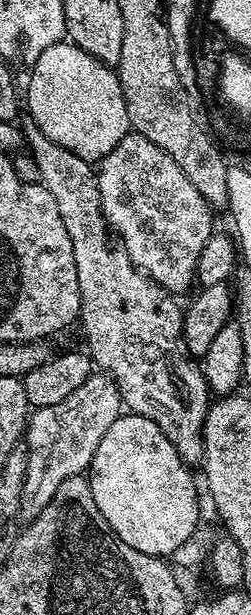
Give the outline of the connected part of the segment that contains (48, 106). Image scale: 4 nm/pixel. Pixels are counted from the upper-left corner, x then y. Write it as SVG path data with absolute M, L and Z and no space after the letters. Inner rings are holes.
M56 46L42 52L37 59L30 65L31 68L31 89L27 92L27 104L25 100L25 108L29 111L29 119L36 124L41 130L41 134L48 136L53 142L57 142L57 146L65 146L65 150L73 150L73 154L77 154L77 158L82 160L90 160L98 162L103 159L105 153L113 150L113 146L117 146L120 136L128 135L129 125L127 123L127 107L125 106L125 98L119 90L119 73L115 70L105 70L104 65L98 63L93 57L88 56L85 50L74 46Z

